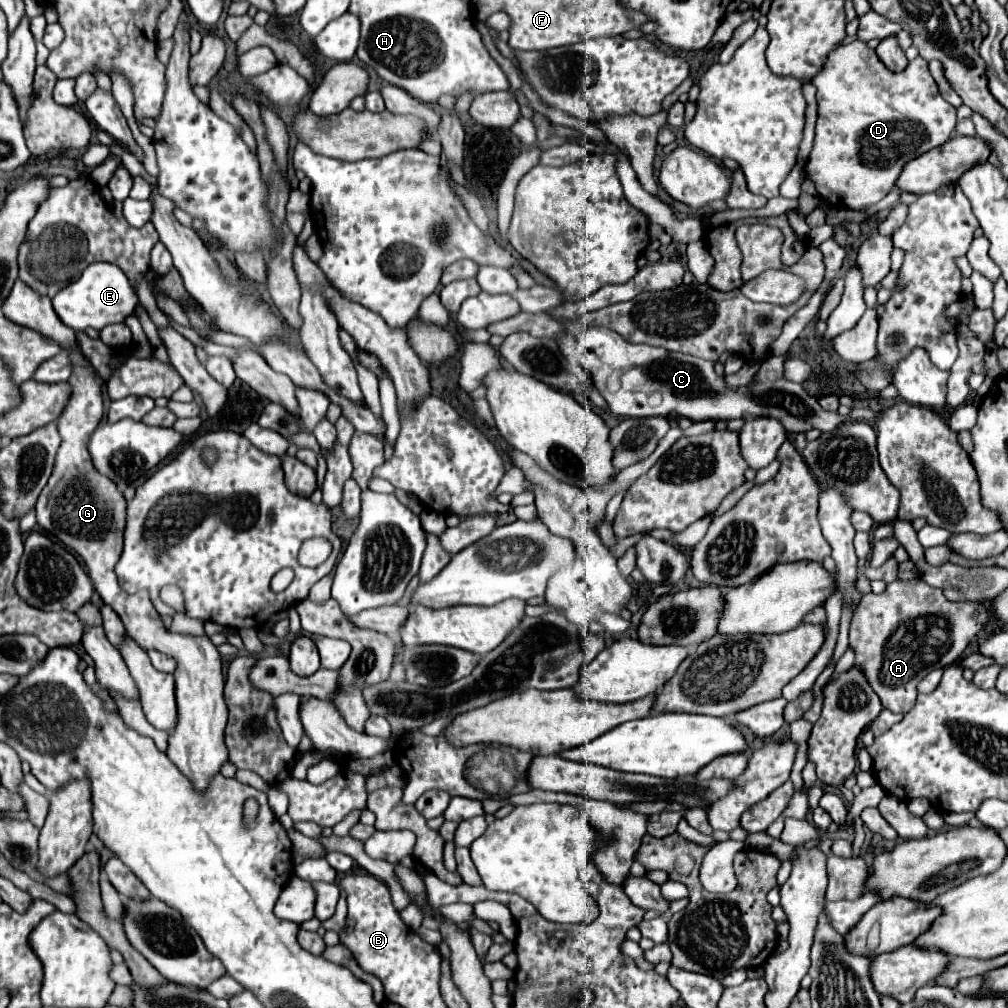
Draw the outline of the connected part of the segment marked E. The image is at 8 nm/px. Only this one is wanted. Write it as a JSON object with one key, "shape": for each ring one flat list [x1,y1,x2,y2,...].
{"shape":[[92,263,90,267,86,267,84,275,64,287,54,299,52,299,54,311,58,313,58,317,62,319,64,325,68,325,74,331,84,331,86,327,92,327,96,331,100,331,106,325,114,325,114,323,124,323,124,319,128,315,134,313,136,305,138,305,138,297,134,293,134,289,130,287,130,281,126,279,124,271,120,271,116,265,112,263]]}

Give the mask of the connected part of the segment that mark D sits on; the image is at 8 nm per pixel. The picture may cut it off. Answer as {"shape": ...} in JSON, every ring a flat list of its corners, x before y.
{"shape":[[852,41,836,47,826,59,826,67,812,79,818,101,814,149,806,163,808,177,816,183,818,195,824,201,862,209,878,203,894,187,902,167,918,155,946,143,956,127,956,107,940,97,938,85,928,71,928,61,916,57,908,61,906,69,892,73,864,41]]}

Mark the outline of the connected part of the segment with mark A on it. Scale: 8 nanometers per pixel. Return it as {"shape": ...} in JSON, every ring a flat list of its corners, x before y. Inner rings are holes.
{"shape":[[922,579,896,580,886,586,880,597,862,597,862,605,858,605,850,625,850,645,856,651,856,667,864,669,882,705,894,713,908,713,916,703,916,685,932,669,942,669,954,663,966,645,976,637,976,633,990,623,990,619,992,611,986,603,948,601,940,589,930,587]]}

